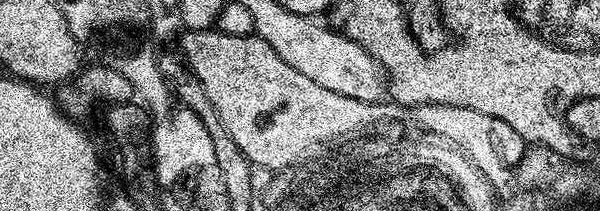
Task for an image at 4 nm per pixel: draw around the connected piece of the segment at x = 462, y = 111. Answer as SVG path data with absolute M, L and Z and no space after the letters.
M186 29L183 34L177 46L184 63L202 84L223 128L254 167L269 169L272 172L289 168L300 161L304 157L303 154L318 149L323 140L337 138L339 134L364 128L364 125L380 118L404 119L424 133L448 137L457 144L461 144L466 137L467 112L471 111L468 107L437 103L404 106L392 100L369 102L355 99L316 84L296 68L286 64L280 56L277 56L277 52L256 34L229 35L212 29Z

